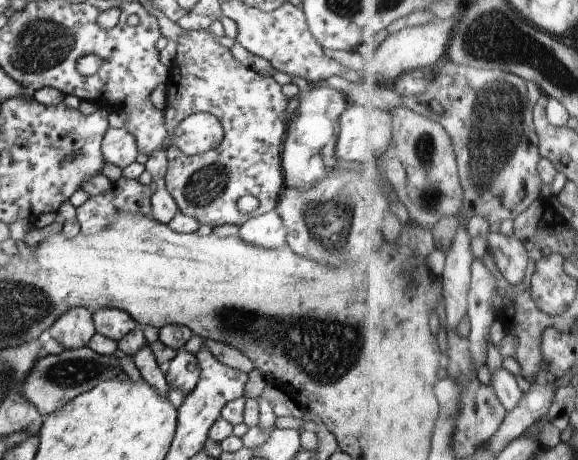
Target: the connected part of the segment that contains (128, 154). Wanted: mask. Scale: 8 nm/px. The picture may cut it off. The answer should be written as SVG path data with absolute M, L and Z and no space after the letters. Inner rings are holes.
M108 128L101 143L102 158L105 163L124 169L134 163L139 155L136 140L124 128Z

